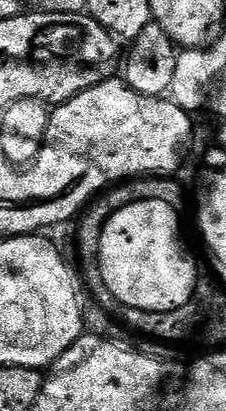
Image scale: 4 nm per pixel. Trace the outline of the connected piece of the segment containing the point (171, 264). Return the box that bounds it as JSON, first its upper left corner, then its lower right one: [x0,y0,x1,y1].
[96,202,190,307]

